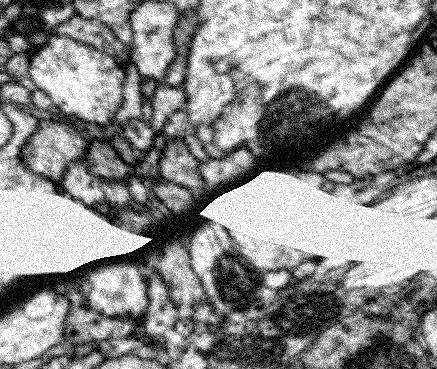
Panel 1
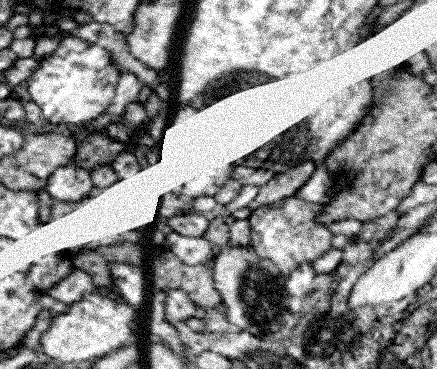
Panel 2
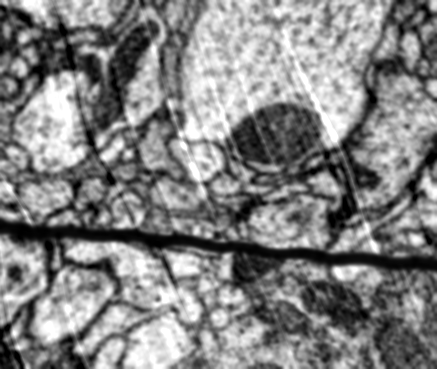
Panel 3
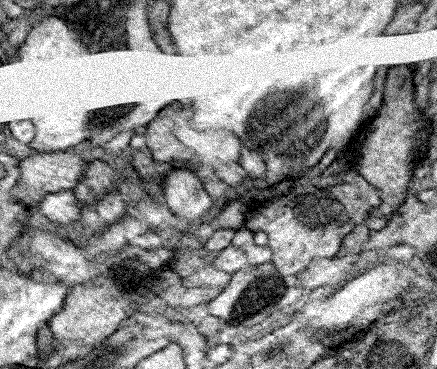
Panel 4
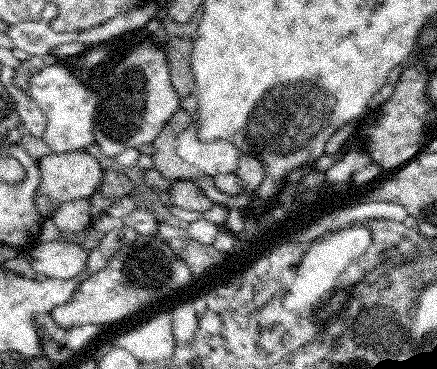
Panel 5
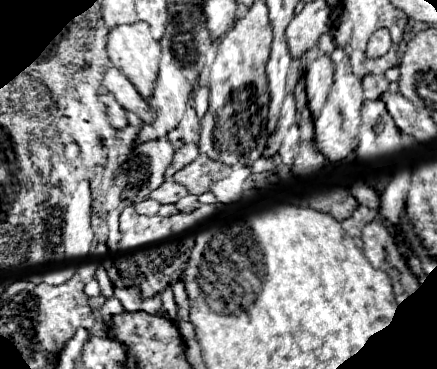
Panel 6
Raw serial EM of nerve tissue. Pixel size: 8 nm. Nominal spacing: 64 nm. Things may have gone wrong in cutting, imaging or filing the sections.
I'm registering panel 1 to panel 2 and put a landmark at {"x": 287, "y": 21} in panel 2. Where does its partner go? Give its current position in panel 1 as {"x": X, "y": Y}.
{"x": 330, "y": 27}

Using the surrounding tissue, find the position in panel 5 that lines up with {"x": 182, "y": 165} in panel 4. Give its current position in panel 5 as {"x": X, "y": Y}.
{"x": 186, "y": 179}

